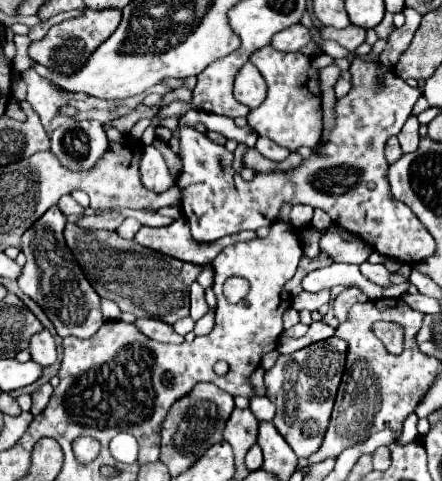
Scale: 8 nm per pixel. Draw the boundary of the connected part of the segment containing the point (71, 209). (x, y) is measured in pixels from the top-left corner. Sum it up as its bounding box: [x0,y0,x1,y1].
[57,195,85,215]

